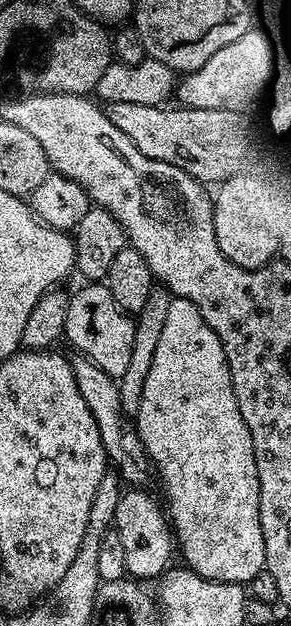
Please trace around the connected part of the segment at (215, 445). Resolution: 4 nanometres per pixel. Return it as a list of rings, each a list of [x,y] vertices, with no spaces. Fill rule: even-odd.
[[[176,297],[171,301],[163,334],[159,336],[159,345],[155,348],[155,361],[151,361],[151,369],[147,372],[147,381],[143,381],[143,401],[139,401],[135,426],[149,454],[149,462],[155,468],[156,478],[161,478],[161,483],[165,486],[165,495],[169,498],[167,513],[171,518],[171,530],[180,555],[182,553],[185,557],[184,566],[204,579],[220,583],[248,585],[260,571],[265,570],[263,525],[259,521],[259,469],[255,465],[255,449],[251,445],[251,433],[247,429],[247,421],[243,421],[243,413],[239,413],[239,401],[235,401],[235,389],[231,385],[231,373],[225,360],[223,345],[217,334],[211,329],[211,325],[207,325],[207,321],[203,321],[203,313],[199,313],[199,309],[195,305],[191,305],[191,301]]]

